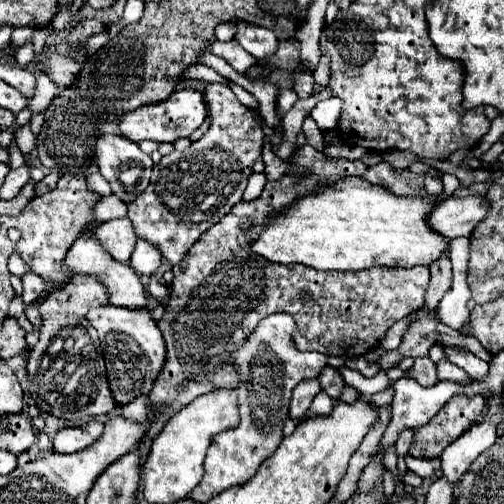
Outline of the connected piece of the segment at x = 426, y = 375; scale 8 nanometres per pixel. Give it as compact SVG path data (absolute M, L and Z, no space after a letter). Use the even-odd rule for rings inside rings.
M426 355L426 357L416 357L414 359L414 367L410 369L412 379L416 379L422 387L430 387L434 383L438 383L436 377L436 363Z

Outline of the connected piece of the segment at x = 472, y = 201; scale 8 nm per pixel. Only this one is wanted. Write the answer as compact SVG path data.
M448 197L432 207L428 215L428 225L436 229L446 239L454 237L468 237L476 223L480 223L486 215L486 201L484 197Z

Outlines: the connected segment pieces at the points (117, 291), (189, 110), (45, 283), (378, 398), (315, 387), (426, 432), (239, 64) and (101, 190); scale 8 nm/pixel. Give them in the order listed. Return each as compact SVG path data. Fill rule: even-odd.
M94 231L80 235L76 239L76 243L68 249L68 255L64 259L64 271L70 271L72 275L90 275L90 277L100 279L104 283L104 287L108 289L112 305L118 305L118 307L144 307L144 305L148 305L146 291L140 283L140 277L132 271L130 265L112 261L112 255L108 255L104 251L104 247L100 247L100 241L96 239Z
M184 87L174 91L166 101L154 103L154 105L142 105L124 117L120 117L120 131L126 139L140 143L144 139L154 141L176 141L178 137L190 137L206 119L206 105L200 91L192 87Z
M26 273L22 277L22 283L24 283L24 293L22 293L22 299L26 305L32 305L38 301L38 297L44 293L44 289L50 287L50 281L48 279L38 279L34 273Z
M388 385L384 391L380 391L380 393L372 395L372 397L370 397L370 403L374 403L376 407L390 405L390 401L392 401L392 395L394 395L394 389L392 389L392 385Z
M312 379L312 381L304 381L304 383L298 383L294 393L292 393L292 401L290 401L290 419L298 421L300 417L306 415L314 395L320 391L320 383L318 379Z
M454 395L428 425L416 429L414 441L410 445L412 457L434 459L440 457L446 445L450 445L456 437L460 437L472 423L482 417L486 401L482 395Z
M212 41L212 43L208 43L208 51L214 53L216 57L222 57L238 73L246 73L246 69L250 69L252 65L256 65L256 57L252 57L250 53L246 53L236 41L226 41L226 43Z
M92 173L92 175L88 175L88 177L86 177L86 185L88 185L90 191L94 191L94 193L98 193L98 195L101 196L108 196L112 193L108 181L106 181L100 173Z

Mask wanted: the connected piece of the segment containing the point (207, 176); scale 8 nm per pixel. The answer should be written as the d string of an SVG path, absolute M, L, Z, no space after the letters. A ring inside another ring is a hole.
M208 83L204 97L210 103L210 129L184 153L162 157L152 169L148 189L128 205L128 217L136 235L154 245L172 265L184 259L192 243L212 225L210 219L220 221L240 203L252 165L262 153L264 133L228 85Z

